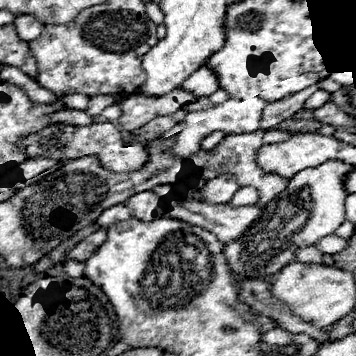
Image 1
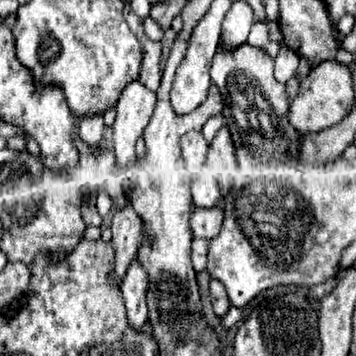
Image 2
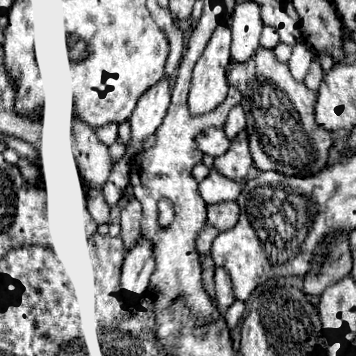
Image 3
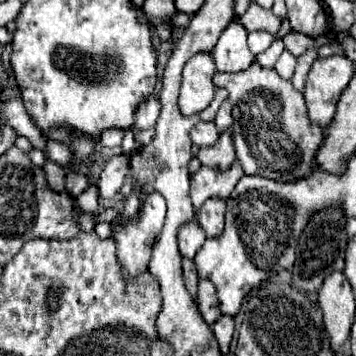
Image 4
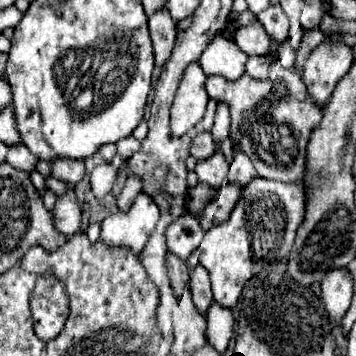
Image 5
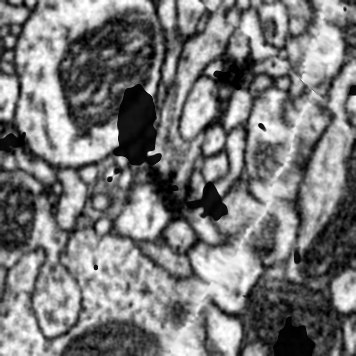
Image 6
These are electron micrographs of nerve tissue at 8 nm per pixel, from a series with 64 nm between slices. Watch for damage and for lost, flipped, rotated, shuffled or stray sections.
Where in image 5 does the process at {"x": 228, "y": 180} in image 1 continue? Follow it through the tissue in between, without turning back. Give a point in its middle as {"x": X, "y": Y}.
{"x": 203, "y": 147}

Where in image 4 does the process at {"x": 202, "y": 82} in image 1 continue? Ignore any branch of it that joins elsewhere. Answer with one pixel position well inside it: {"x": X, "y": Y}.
{"x": 112, "y": 139}

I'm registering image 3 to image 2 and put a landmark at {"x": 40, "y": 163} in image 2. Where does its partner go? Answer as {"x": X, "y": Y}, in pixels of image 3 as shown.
{"x": 26, "y": 169}

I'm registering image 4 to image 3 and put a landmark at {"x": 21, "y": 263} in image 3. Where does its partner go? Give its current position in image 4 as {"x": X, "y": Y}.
{"x": 38, "y": 262}

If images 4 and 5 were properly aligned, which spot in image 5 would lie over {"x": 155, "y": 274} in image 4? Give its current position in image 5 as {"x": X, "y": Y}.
{"x": 148, "y": 279}

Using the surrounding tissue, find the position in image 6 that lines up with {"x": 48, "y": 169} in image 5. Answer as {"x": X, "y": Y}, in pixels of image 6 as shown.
{"x": 56, "y": 168}

